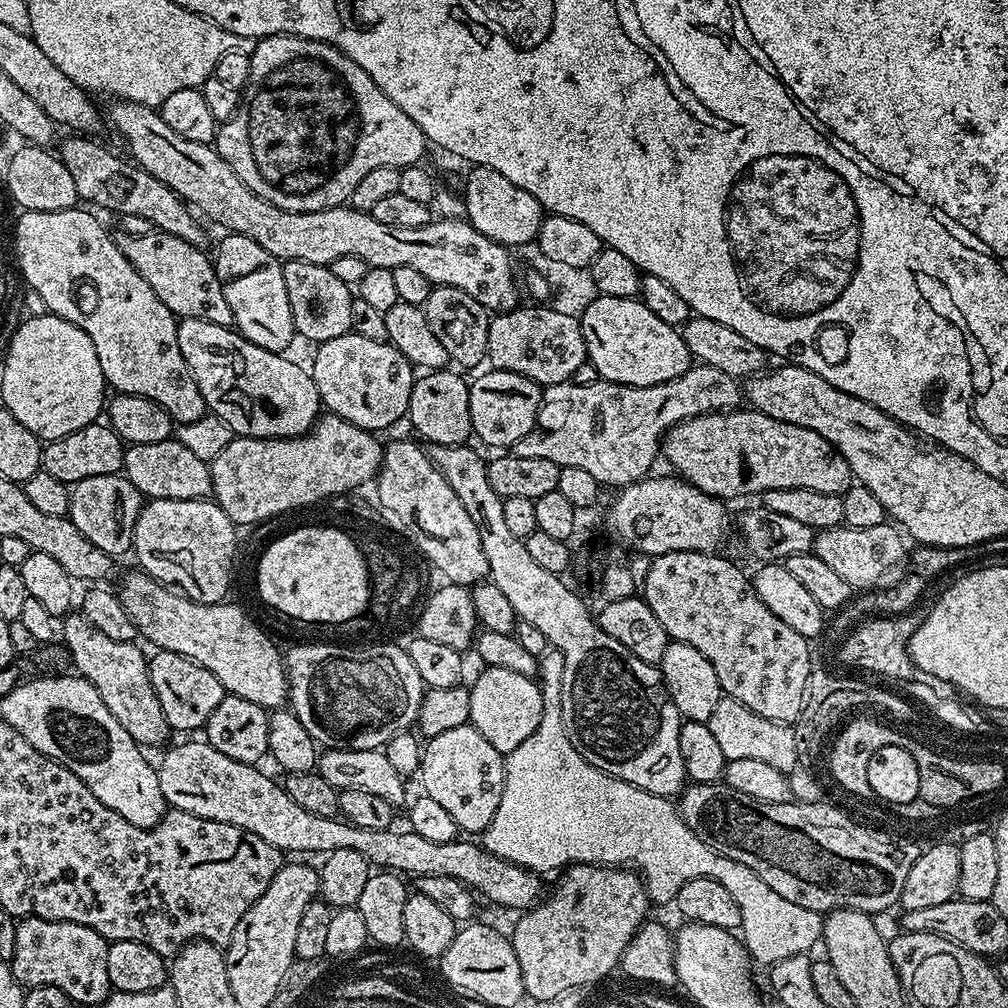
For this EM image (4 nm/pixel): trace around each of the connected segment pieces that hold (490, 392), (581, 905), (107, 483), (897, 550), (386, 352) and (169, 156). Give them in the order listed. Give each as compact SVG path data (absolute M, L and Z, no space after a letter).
M506 370L487 371L468 385L472 436L492 448L500 448L496 450L508 450L537 427L542 416L542 388L522 374Z
M569 864L557 876L560 877L556 885L549 892L547 889L543 899L521 915L524 917L510 932L514 954L518 954L518 966L522 970L524 994L529 1000L554 1000L571 993L576 986L600 984L609 970L617 970L626 946L649 919L648 888L643 879L627 867Z
M98 474L98 478L82 478L82 482L71 485L72 501L67 517L98 546L107 556L119 558L123 552L132 552L134 528L140 517L140 510L146 500L138 489L123 474Z
M888 522L863 530L847 526L825 528L815 533L814 551L853 590L875 590L894 586L908 571L910 548L904 545L903 539L901 529Z
M351 331L342 338L316 344L310 371L318 386L320 403L331 415L340 416L359 428L379 433L379 428L403 421L408 414L414 365L394 345L374 338L362 338Z
M116 100L113 108L106 112L106 120L109 125L116 127L118 135L124 139L128 147L127 155L144 171L148 171L158 178L181 197L184 203L193 209L205 212L216 224L221 224L229 233L237 232L246 238L254 238L262 250L270 250L280 261L301 260L302 262L314 262L331 266L334 258L346 258L346 254L354 254L354 258L362 258L370 268L396 268L398 266L410 266L419 273L424 274L432 286L454 286L458 290L466 290L474 302L478 302L489 313L511 312L521 303L521 289L518 287L518 276L512 273L513 253L503 244L486 238L474 226L465 220L433 219L432 223L420 226L418 230L398 230L398 226L382 226L382 222L367 212L360 212L351 206L327 208L326 210L314 210L313 212L291 212L282 210L266 198L254 194L230 166L216 152L212 144L202 142L190 142L190 138L182 138L182 134L174 134L166 122L162 122L159 111L148 108L144 104L135 104L129 100Z

